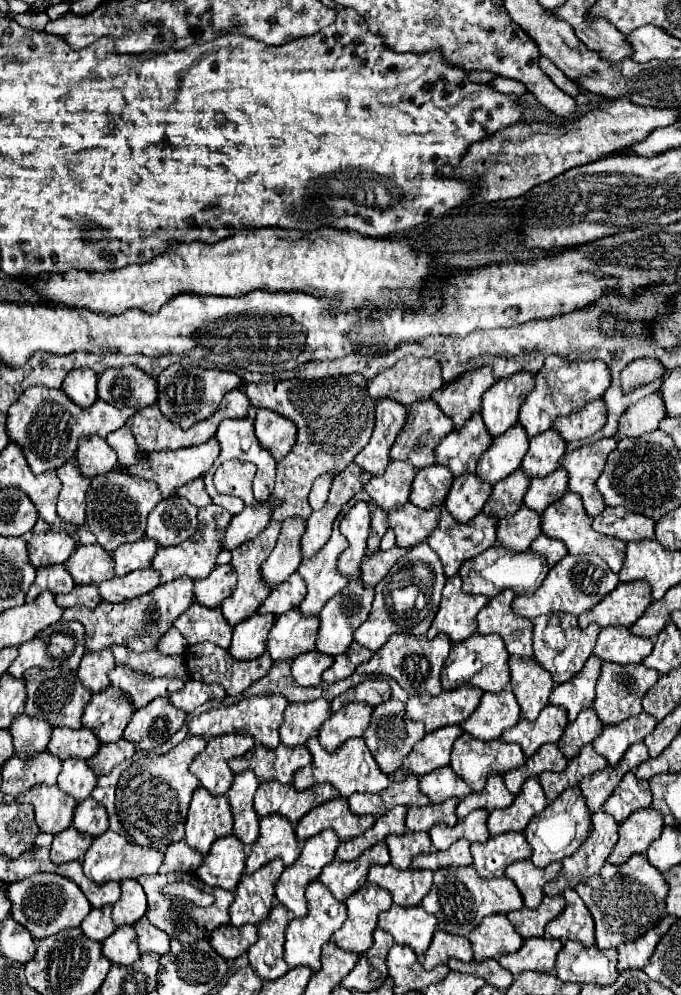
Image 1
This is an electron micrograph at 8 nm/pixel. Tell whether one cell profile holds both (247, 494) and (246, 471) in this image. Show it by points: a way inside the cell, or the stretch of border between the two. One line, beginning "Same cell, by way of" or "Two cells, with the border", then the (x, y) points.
Same cell, by way of (243, 483)

